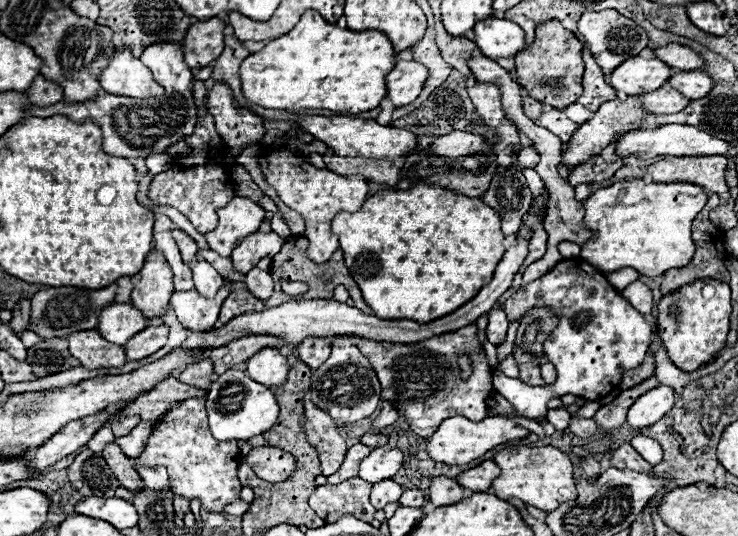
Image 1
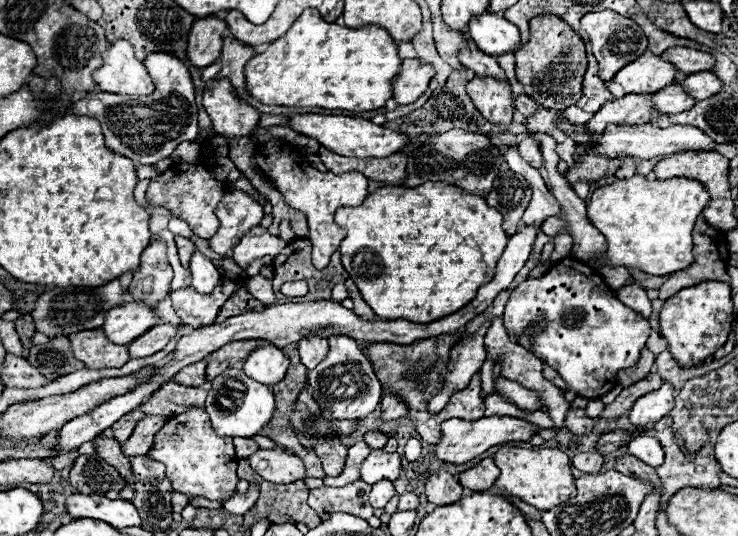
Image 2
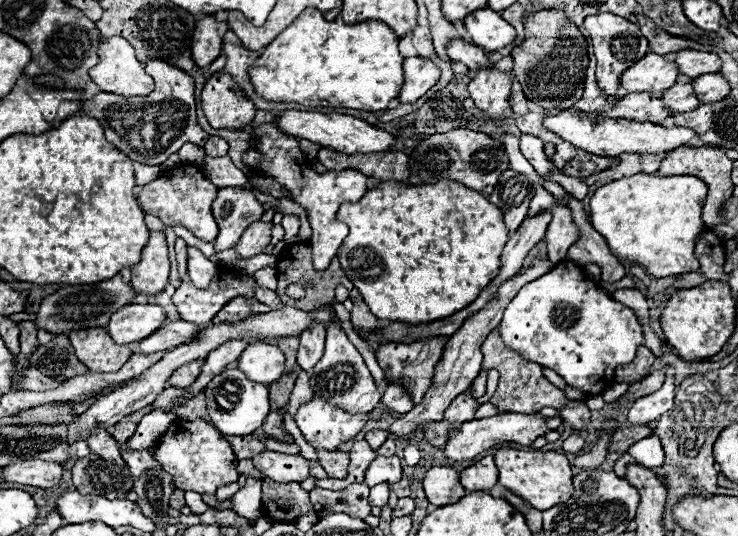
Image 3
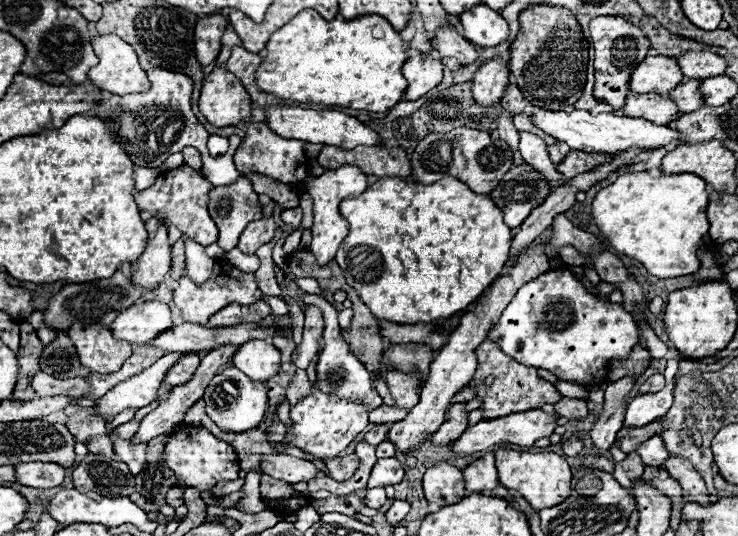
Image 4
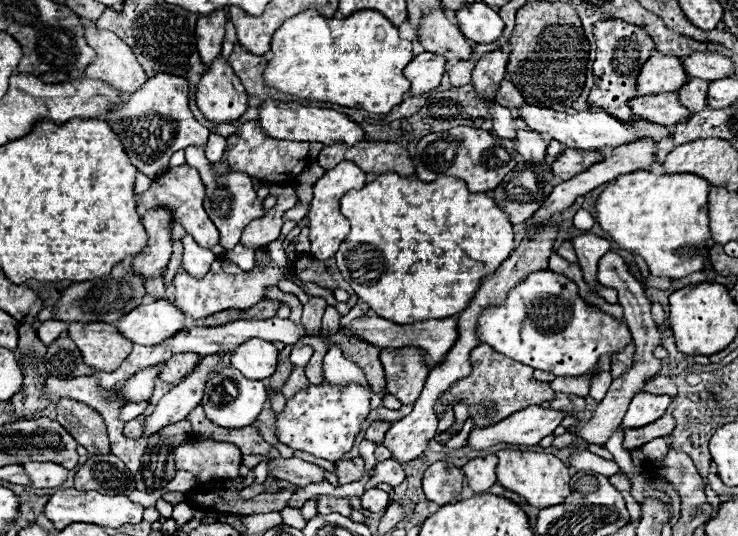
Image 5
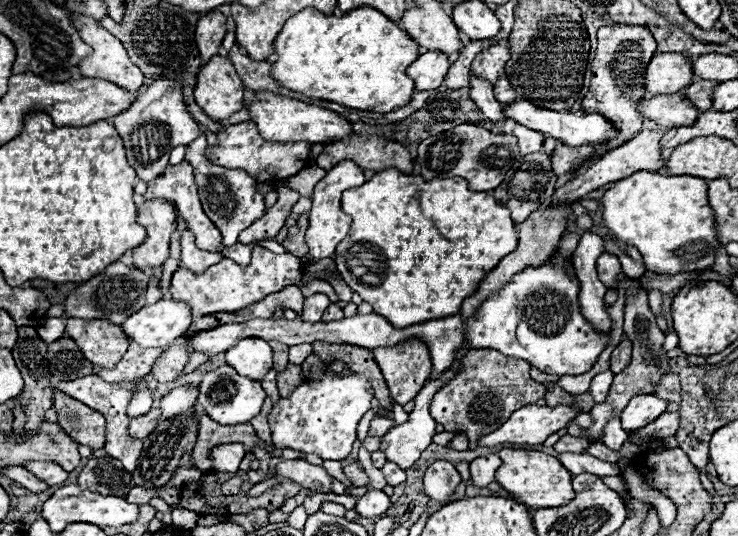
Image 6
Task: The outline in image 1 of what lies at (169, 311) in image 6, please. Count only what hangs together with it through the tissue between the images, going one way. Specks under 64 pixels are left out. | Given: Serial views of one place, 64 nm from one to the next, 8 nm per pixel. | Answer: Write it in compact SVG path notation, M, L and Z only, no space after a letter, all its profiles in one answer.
M112 304L100 312L98 332L112 344L124 346L132 336L144 330L150 324L150 318L132 306L132 304Z

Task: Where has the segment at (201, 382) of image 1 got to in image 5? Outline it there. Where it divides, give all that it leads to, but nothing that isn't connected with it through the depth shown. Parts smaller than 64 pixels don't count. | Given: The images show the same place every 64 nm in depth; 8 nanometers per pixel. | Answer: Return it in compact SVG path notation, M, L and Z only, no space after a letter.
M172 354L170 358L166 358L164 366L158 372L158 378L162 382L174 382L186 374L190 374L194 370L198 356L196 354Z

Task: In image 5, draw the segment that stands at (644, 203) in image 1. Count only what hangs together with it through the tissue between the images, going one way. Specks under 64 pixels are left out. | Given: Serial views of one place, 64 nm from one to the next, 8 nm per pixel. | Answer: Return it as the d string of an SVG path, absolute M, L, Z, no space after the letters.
M638 170L632 174L624 174L616 178L612 186L608 186L596 202L598 222L604 232L612 236L620 248L628 252L640 254L648 270L654 276L668 276L668 278L684 278L692 272L704 270L706 260L710 260L710 250L716 244L712 240L712 232L708 228L708 182L704 178L682 178L686 174L650 174L646 170Z

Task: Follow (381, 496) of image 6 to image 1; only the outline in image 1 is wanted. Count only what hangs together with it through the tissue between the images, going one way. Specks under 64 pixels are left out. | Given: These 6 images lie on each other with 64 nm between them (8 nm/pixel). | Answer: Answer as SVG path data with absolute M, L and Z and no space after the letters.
M382 480L382 482L376 482L374 484L370 502L376 508L384 508L388 502L398 502L400 500L400 494L402 494L400 484L396 484L394 480Z

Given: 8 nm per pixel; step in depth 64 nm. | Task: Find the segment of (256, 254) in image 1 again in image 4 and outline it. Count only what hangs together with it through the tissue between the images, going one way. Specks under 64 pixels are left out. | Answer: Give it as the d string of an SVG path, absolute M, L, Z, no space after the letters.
M274 216L250 222L250 224L246 226L246 230L242 232L242 236L240 236L238 248L240 248L242 252L256 252L260 246L268 244L268 242L274 238L276 228L278 228L278 224L274 222Z

